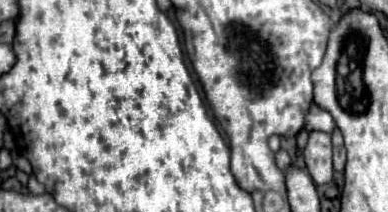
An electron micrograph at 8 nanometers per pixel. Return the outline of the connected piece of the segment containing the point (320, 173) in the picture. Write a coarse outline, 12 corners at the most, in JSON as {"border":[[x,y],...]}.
{"border":[[311,131],[303,159],[311,179],[333,179],[331,135]]}

